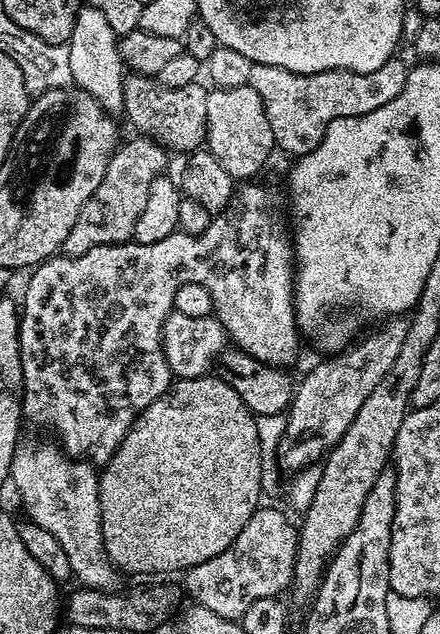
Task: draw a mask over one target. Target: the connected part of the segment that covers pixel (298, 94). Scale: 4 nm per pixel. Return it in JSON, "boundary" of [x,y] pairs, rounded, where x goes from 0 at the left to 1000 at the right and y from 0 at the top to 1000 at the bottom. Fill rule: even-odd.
{"boundary":[[[895,91],[870,98],[861,110],[843,110],[843,117],[816,117],[814,114],[782,114],[780,110],[752,110],[725,117],[670,117],[661,110],[643,110],[634,104],[607,104],[605,101],[575,101],[570,104],[570,123],[566,132],[598,155],[598,174],[607,174],[607,192],[616,192],[616,211],[623,229],[648,240],[659,240],[659,248],[695,246],[702,240],[734,224],[734,211],[761,186],[798,186],[843,180],[843,174],[861,174],[861,167],[880,167],[920,139],[930,121],[930,107],[909,91]]]}

